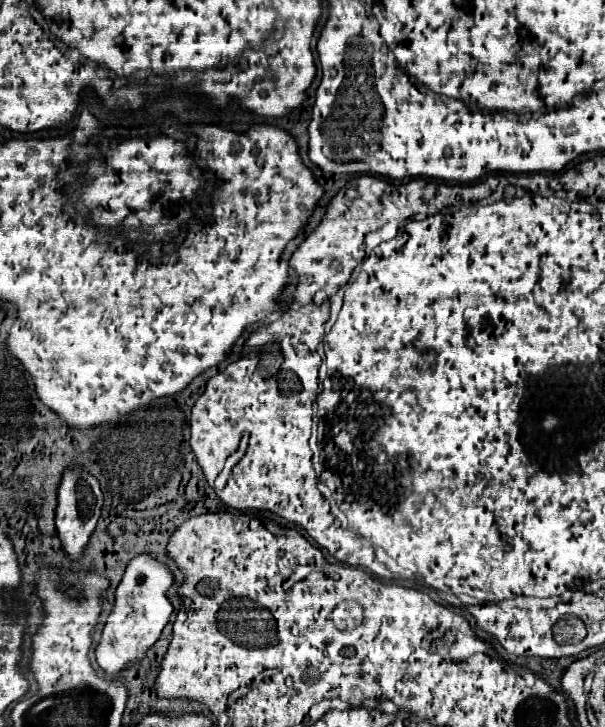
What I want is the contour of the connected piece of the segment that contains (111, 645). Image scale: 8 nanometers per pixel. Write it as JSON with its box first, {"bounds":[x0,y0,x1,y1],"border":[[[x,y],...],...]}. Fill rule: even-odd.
{"bounds":[96,554,174,676],"border":[[[146,554],[136,556],[128,564],[126,574],[116,588],[114,610],[108,616],[102,638],[96,646],[96,662],[106,676],[116,676],[146,658],[146,652],[160,638],[160,632],[172,614],[172,604],[166,598],[166,590],[172,586],[172,582],[174,578],[168,568]]]}

